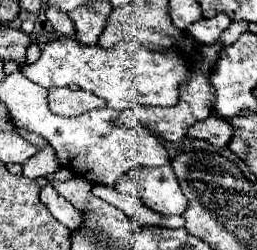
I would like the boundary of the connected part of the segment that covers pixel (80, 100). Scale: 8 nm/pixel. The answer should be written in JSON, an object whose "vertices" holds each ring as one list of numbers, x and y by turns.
{"vertices":[[49,89,49,109,61,117,77,117,91,109,103,109,105,101,81,89]]}

